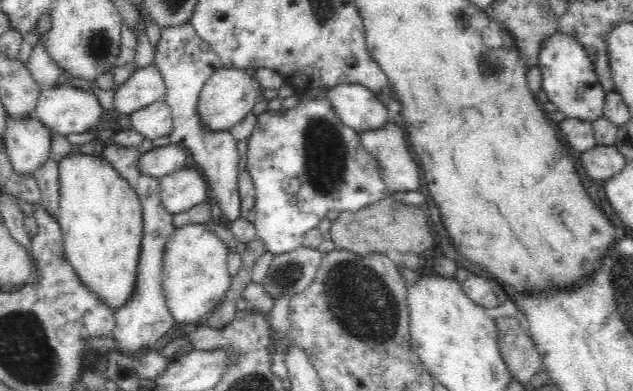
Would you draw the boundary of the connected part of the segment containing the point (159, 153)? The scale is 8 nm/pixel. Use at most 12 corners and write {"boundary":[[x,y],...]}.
{"boundary":[[176,143],[142,154],[140,169],[160,178],[186,167],[189,155]]}

